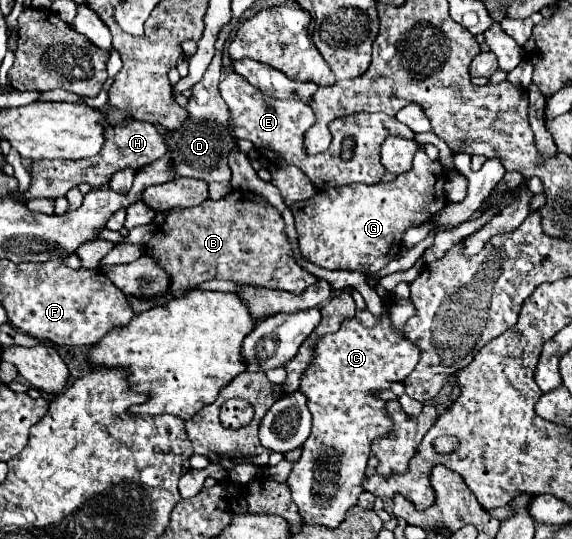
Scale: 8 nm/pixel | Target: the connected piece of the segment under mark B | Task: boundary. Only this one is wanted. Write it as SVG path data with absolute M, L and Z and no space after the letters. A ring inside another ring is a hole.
M232 189L226 197L218 201L204 201L198 207L184 209L178 213L170 213L166 221L154 231L152 239L146 243L146 253L164 267L164 271L170 277L170 291L176 297L182 297L188 289L198 287L204 281L210 279L230 279L238 283L252 283L258 287L272 287L272 289L284 289L294 295L300 295L310 285L316 283L316 277L304 271L286 241L284 235L284 221L282 215L258 193Z

